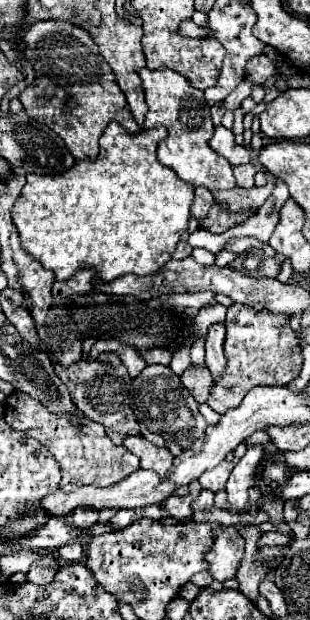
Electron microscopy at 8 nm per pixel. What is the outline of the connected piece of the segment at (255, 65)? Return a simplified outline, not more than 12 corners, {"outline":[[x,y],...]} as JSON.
{"outline":[[265,54],[247,62],[245,74],[263,84],[275,74],[275,64]]}

